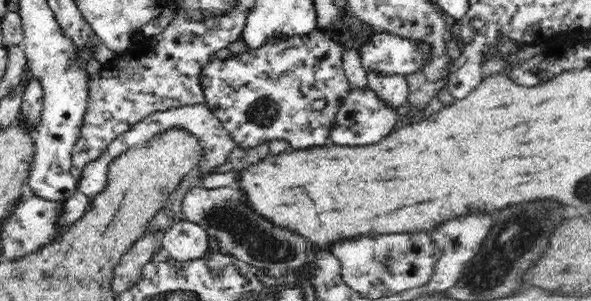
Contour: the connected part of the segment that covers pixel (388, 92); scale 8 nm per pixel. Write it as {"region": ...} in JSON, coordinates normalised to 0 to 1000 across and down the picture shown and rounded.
{"region":[[[623,226],[619,233],[619,256],[621,282],[636,299],[640,319],[646,319],[663,352],[672,359],[690,332],[694,289],[689,282],[685,252]]]}

